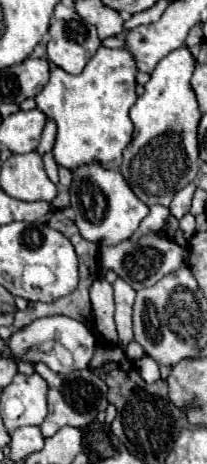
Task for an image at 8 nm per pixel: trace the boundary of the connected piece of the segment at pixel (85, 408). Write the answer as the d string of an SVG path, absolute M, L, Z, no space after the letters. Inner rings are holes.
M43 362L35 364L35 372L41 374L49 384L49 414L41 424L41 432L45 438L53 436L63 426L75 426L83 428L91 420L95 420L99 410L107 408L107 384L93 374L91 370L77 370L71 374L55 374L49 366L43 366Z

